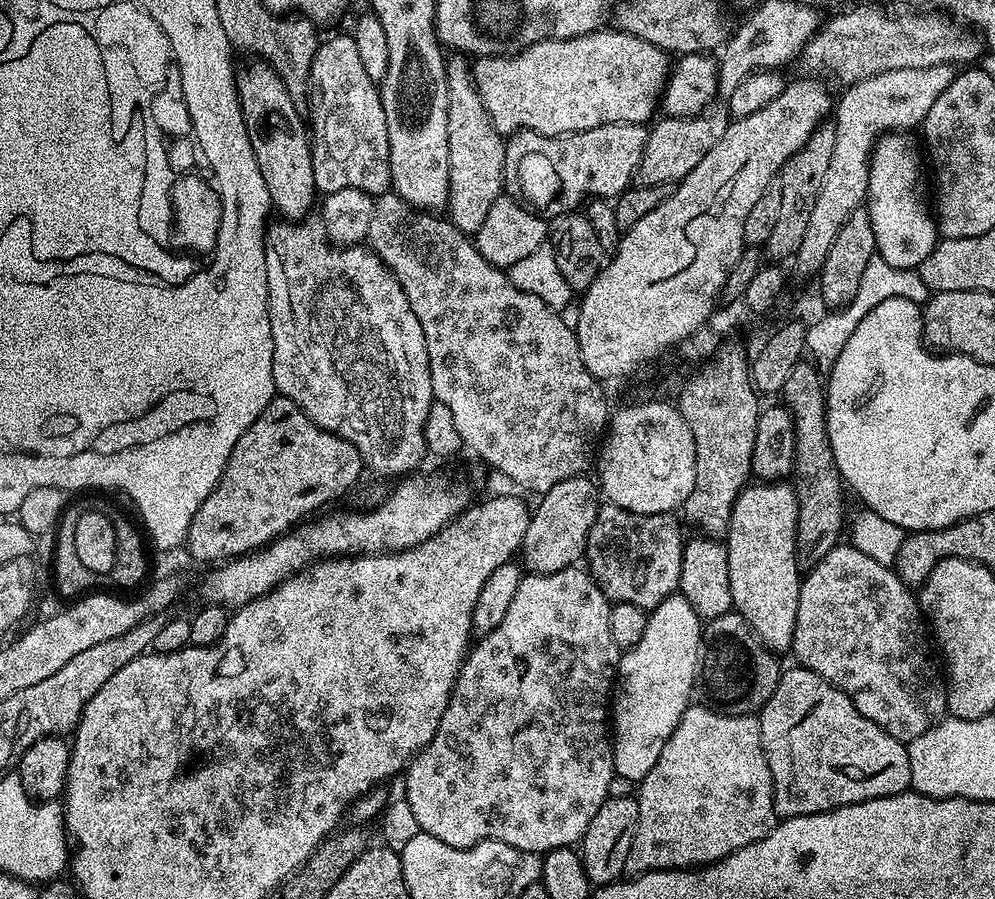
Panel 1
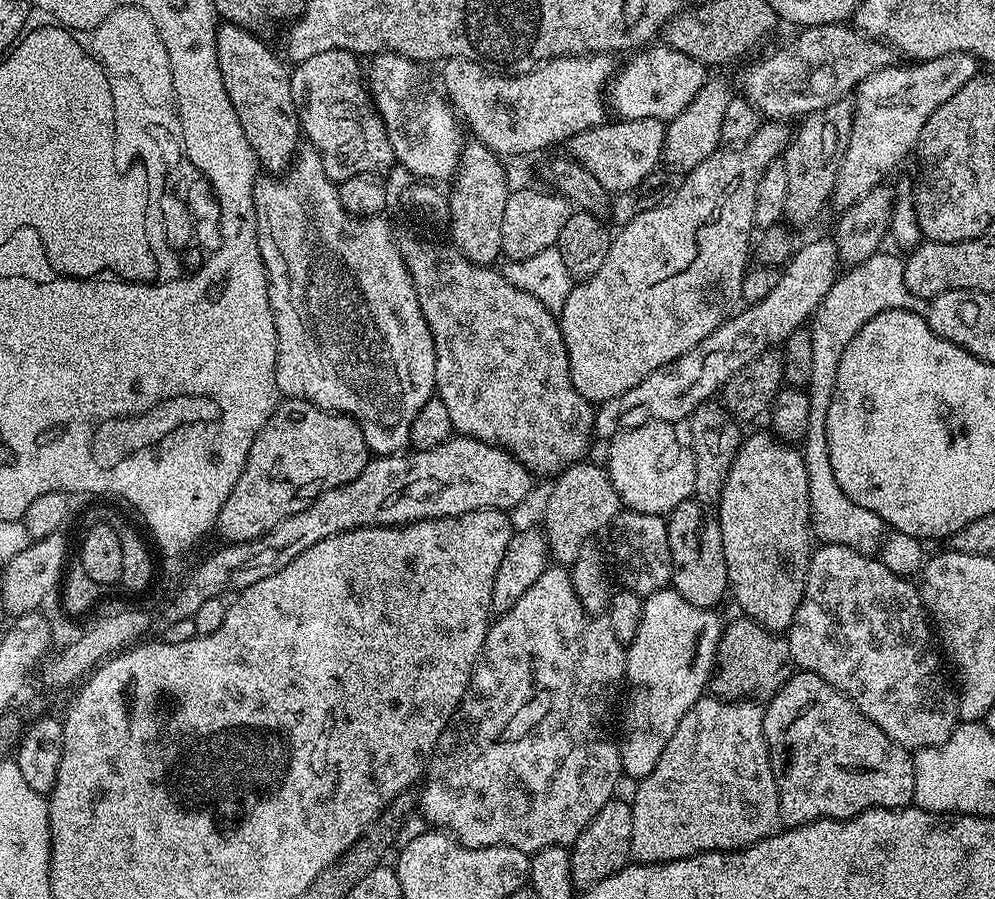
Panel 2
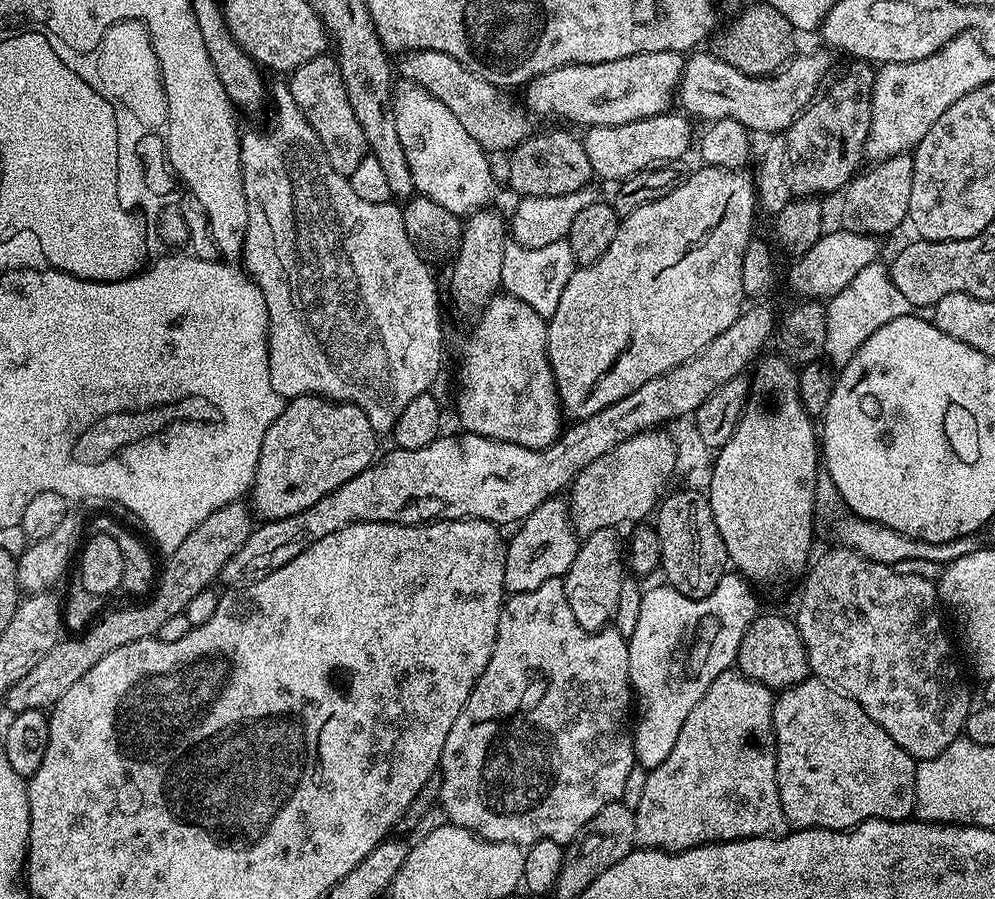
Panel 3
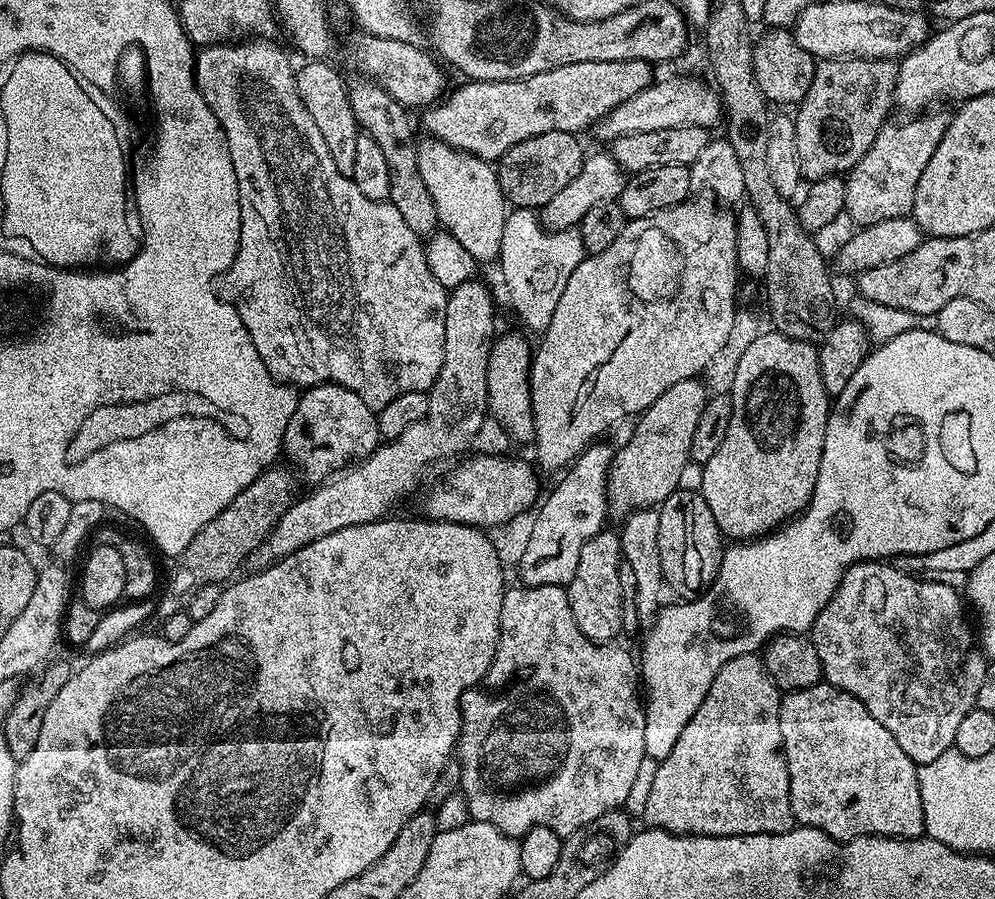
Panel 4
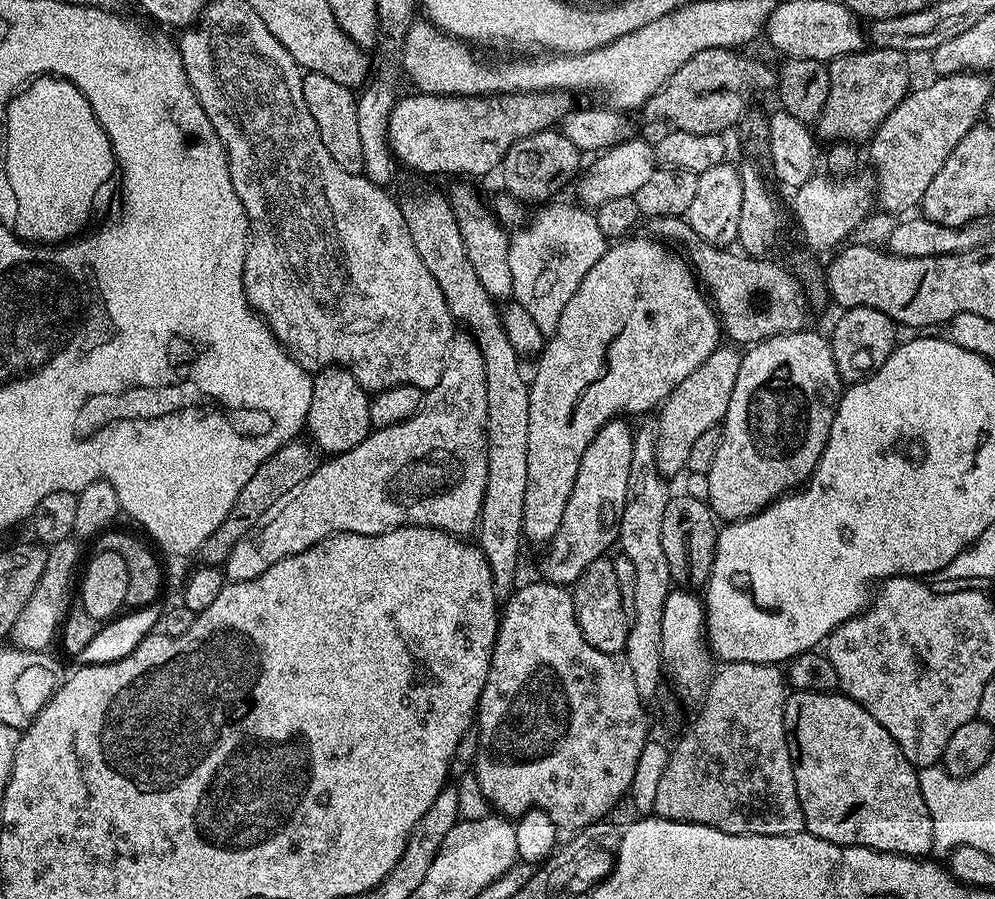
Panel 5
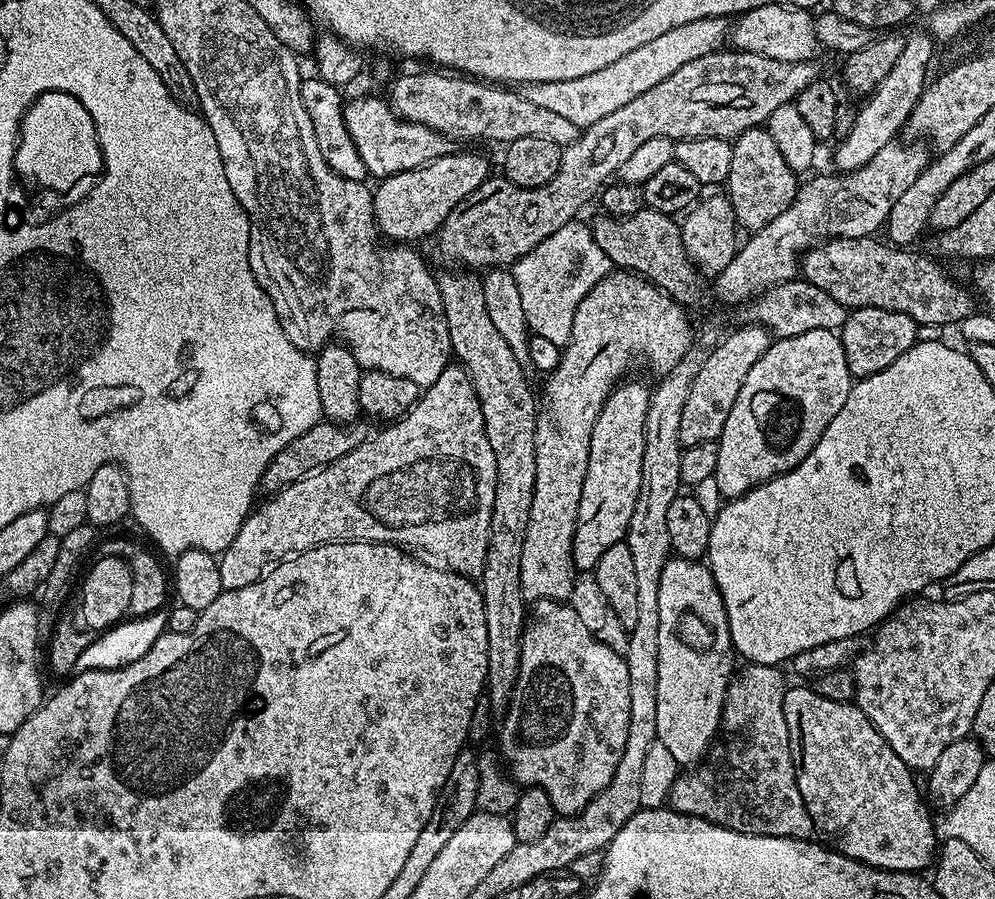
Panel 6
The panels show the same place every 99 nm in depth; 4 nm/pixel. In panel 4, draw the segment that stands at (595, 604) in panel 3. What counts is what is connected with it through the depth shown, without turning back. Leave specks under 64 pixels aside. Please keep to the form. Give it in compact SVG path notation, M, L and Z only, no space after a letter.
M611 530L599 532L582 546L578 570L566 586L571 614L583 636L596 643L609 643L623 631L621 578L618 570L623 564L619 535Z

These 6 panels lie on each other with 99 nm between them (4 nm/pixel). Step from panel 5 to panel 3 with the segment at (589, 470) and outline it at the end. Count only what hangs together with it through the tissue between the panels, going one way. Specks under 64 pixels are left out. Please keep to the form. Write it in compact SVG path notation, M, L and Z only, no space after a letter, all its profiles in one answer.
M553 498L542 502L525 520L520 521L516 532L506 544L506 574L504 586L509 593L538 590L542 582L559 580L566 576L574 562L578 533L572 527L568 506L563 499Z

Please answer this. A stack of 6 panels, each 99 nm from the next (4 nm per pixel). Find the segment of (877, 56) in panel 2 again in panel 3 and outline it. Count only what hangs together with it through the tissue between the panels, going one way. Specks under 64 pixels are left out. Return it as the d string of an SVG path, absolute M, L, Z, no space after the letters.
M823 50L824 52L808 52L805 56L793 55L779 72L774 72L771 76L747 76L734 70L734 66L711 51L704 51L693 51L684 61L678 104L685 108L681 109L689 117L701 116L704 122L735 118L752 134L780 134L788 129L816 99L822 85L829 79L828 71L832 68L833 53Z

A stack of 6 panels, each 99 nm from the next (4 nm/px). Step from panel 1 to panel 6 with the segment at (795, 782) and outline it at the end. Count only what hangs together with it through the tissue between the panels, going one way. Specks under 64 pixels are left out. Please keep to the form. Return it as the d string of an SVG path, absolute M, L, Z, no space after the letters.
M789 687L785 691L784 717L786 718L786 730L790 734L790 750L796 767L798 794L802 794L802 802L806 802L806 810L812 819L813 829L817 833L821 832L825 836L823 839L835 851L841 852L844 856L849 856L851 860L869 864L871 868L885 868L887 872L915 872L917 874L923 873L925 871L923 868L931 869L938 855L937 821L936 824L932 821L932 816L928 813L927 806L924 805L925 797L922 795L921 786L919 788L916 785L915 778L912 777L915 776L913 769L908 768L906 762L902 762L902 758L898 758L898 754L894 754L894 750L890 750L890 742L886 742L886 738L882 738L882 734L872 725L870 718L866 718L866 714L862 714L862 710L857 708L855 703L843 704L842 702L834 702L830 698L822 698L822 694L818 694L811 687Z

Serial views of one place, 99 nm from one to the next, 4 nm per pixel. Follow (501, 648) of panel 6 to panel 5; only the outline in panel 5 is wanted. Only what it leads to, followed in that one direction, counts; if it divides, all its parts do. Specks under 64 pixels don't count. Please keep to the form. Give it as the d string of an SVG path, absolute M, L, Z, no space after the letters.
M416 178L412 189L398 203L406 218L410 238L414 238L414 250L434 274L434 282L446 298L446 306L452 312L453 321L460 320L479 346L482 360L486 362L486 402L488 403L488 473L486 494L480 507L478 546L484 551L490 566L497 597L504 598L513 591L516 580L516 563L520 560L520 540L524 536L522 506L526 502L526 441L530 435L530 387L526 376L520 373L520 360L516 348L496 313L494 298L478 282L470 258L466 258L466 246L462 242L462 230L456 221L456 209L451 199L423 179Z

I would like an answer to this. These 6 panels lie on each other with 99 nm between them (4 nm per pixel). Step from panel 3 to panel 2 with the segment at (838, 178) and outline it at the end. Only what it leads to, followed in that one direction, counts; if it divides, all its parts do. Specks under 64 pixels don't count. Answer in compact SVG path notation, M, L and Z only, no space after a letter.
M851 99L835 100L817 112L810 112L799 121L800 129L791 133L787 148L782 153L782 159L786 166L786 210L784 211L784 220L789 225L808 224L820 211L829 207L832 199L832 190L840 159L844 157L844 145L850 142L850 130L854 122L852 113L854 104Z

